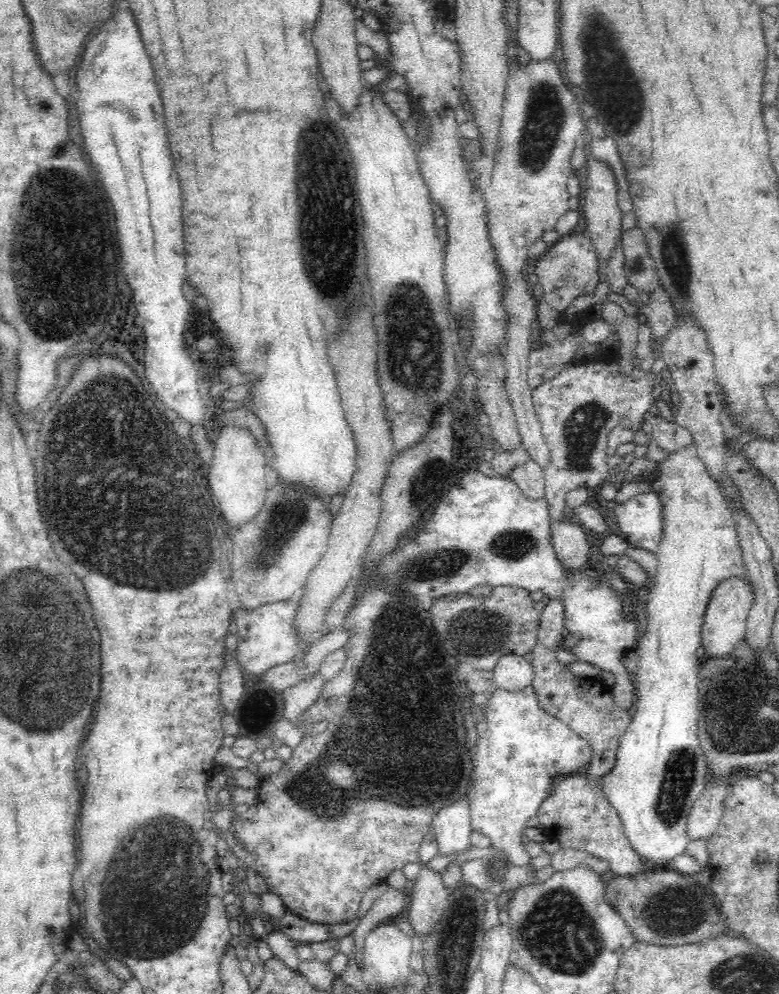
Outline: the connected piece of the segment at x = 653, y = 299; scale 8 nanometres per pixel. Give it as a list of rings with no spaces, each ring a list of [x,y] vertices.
[[[659,285],[654,292],[649,293],[648,304],[641,308],[647,317],[646,323],[651,328],[651,338],[657,340],[660,345],[677,320],[677,311],[671,305],[670,299]]]

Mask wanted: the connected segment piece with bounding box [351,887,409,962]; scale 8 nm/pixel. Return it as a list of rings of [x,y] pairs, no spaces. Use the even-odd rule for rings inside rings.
[[[392,887],[386,889],[384,894],[380,894],[374,904],[370,906],[367,914],[361,919],[358,927],[351,933],[356,944],[355,958],[358,962],[362,960],[365,937],[370,930],[373,930],[381,922],[385,922],[389,917],[396,916],[402,912],[404,902],[406,902],[406,892],[409,889],[398,890]]]

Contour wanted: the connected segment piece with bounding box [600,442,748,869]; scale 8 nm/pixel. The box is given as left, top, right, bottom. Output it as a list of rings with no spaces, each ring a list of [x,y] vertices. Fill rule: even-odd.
[[[693,442],[688,445],[687,448],[669,452],[670,456],[662,462],[657,462],[658,465],[658,479],[652,484],[652,494],[657,499],[662,501],[663,509],[663,533],[662,540],[658,544],[658,550],[656,550],[656,556],[658,559],[657,573],[655,574],[655,584],[650,590],[644,591],[643,607],[648,613],[647,616],[647,630],[643,636],[638,636],[636,644],[634,646],[634,654],[637,655],[636,666],[636,701],[633,705],[632,720],[628,725],[628,729],[620,741],[617,759],[614,768],[608,774],[602,776],[602,792],[610,801],[610,804],[617,810],[619,817],[621,818],[624,832],[628,842],[634,849],[634,852],[641,856],[646,862],[656,864],[660,867],[668,868],[671,860],[682,854],[686,850],[686,846],[690,842],[688,839],[688,833],[686,832],[686,820],[693,804],[699,799],[703,788],[705,787],[705,777],[707,774],[706,755],[700,744],[698,737],[698,720],[699,720],[699,667],[702,662],[701,655],[701,634],[700,629],[703,623],[703,618],[708,606],[708,601],[712,597],[712,592],[716,590],[718,584],[732,578],[732,576],[747,576],[745,564],[743,563],[743,552],[740,546],[738,536],[738,524],[732,519],[732,510],[743,510],[742,497],[740,493],[736,491],[736,487],[732,485],[732,481],[727,476],[722,481],[714,481],[710,475],[708,475],[708,469],[704,467],[704,462],[700,461],[697,454],[696,445]]]

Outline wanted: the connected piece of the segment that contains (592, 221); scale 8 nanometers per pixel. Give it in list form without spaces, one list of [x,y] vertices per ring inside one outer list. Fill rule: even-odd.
[[[588,159],[584,168],[587,173],[584,176],[586,185],[584,186],[584,206],[581,209],[586,218],[586,235],[592,242],[600,262],[607,262],[619,244],[618,236],[622,235],[620,232],[623,214],[617,201],[616,179],[612,169],[605,162]]]

